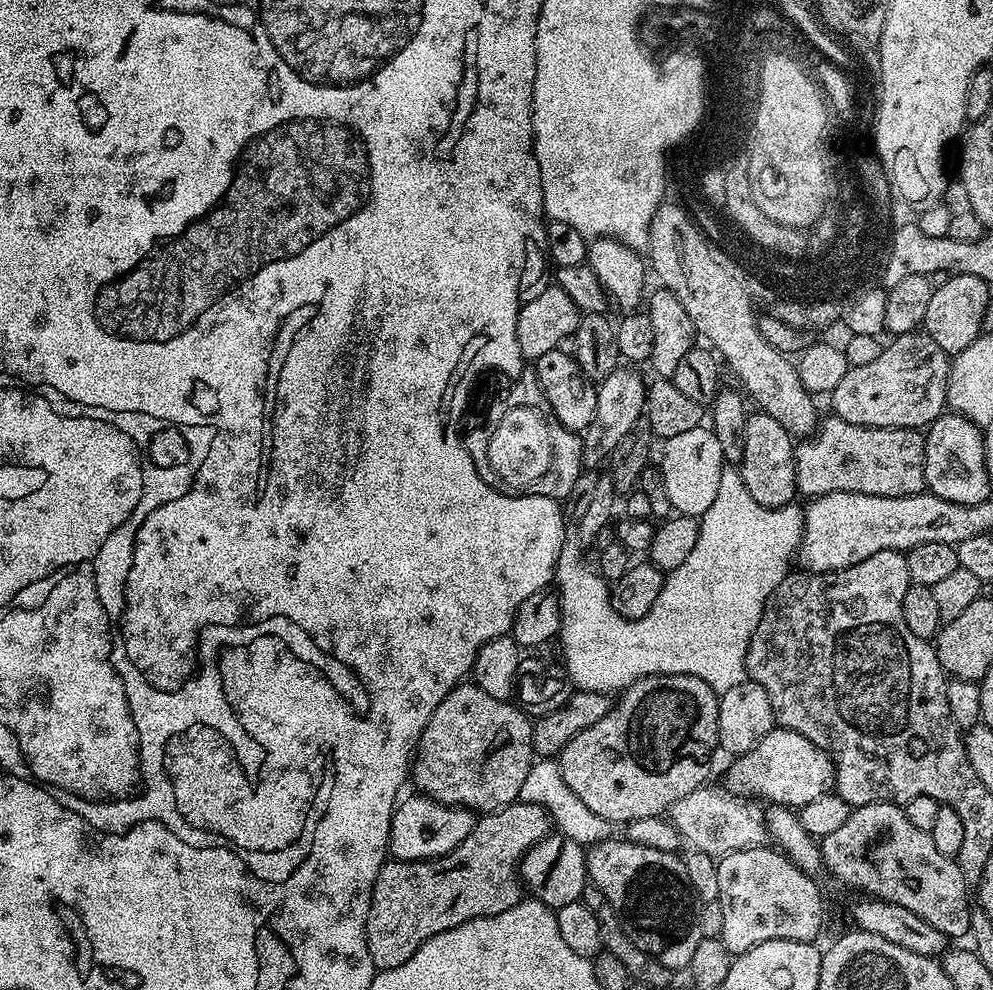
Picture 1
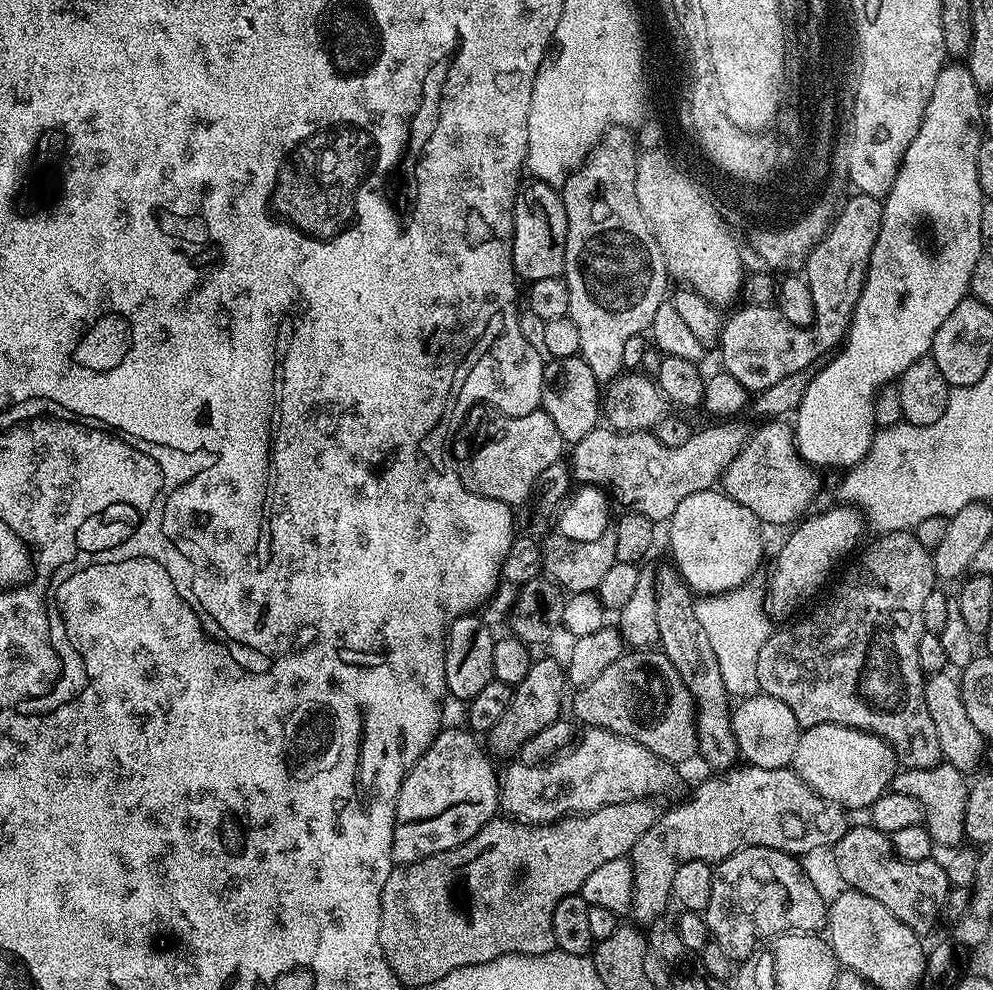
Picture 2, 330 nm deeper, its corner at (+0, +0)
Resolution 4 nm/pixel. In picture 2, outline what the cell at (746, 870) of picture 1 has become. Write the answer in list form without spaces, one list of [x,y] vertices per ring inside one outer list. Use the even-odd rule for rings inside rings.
[[[743,848],[731,852],[726,859],[715,865],[710,902],[704,907],[702,915],[714,943],[722,946],[722,950],[726,950],[734,962],[747,960],[761,945],[778,936],[816,934],[827,925],[828,904],[820,897],[819,890],[812,885],[811,878],[804,873],[800,864],[803,863],[797,857],[780,848]]]

